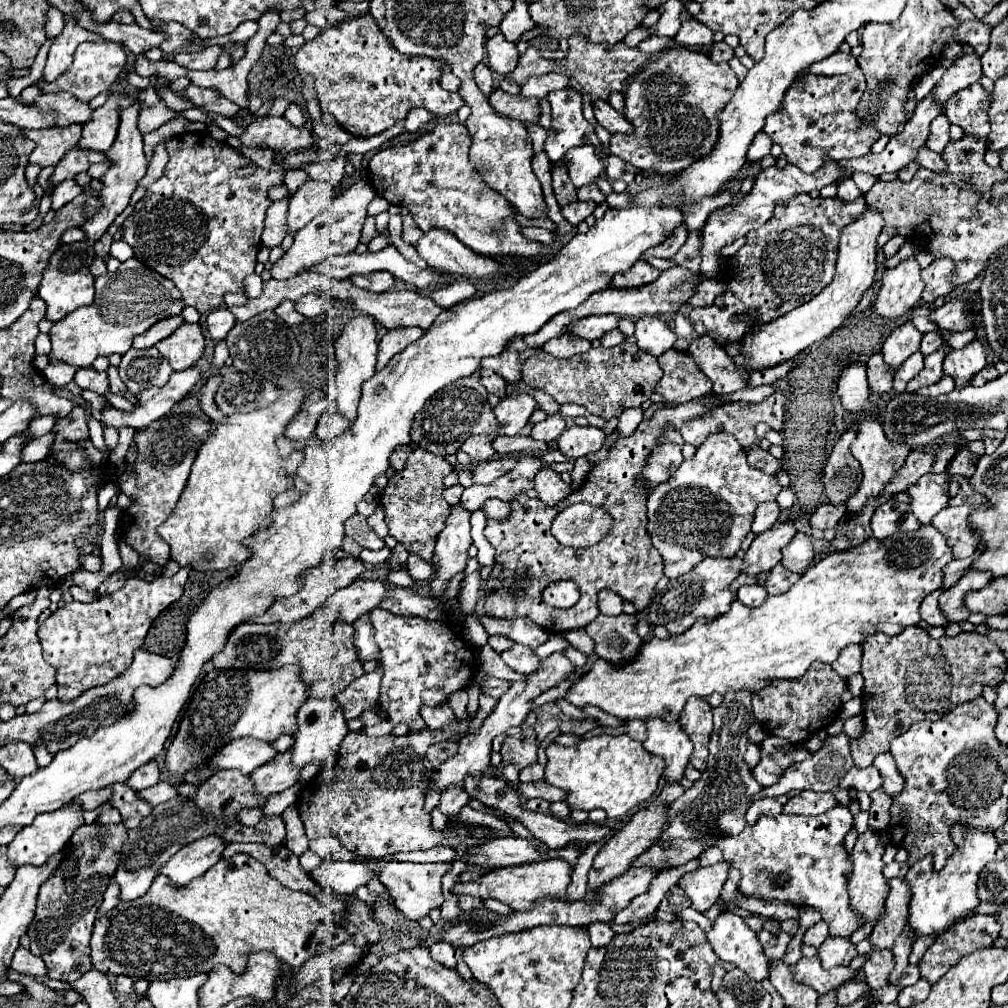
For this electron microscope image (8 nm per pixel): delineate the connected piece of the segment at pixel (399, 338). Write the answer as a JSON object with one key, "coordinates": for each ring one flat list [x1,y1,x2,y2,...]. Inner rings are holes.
{"coordinates":[[402,327,402,329,394,329,388,331,382,341,380,341,380,351,378,351,378,363,376,363,376,371,384,369,388,365,388,361,402,351,404,347,408,347,410,343,414,343,416,339,422,337,422,329,418,327]]}

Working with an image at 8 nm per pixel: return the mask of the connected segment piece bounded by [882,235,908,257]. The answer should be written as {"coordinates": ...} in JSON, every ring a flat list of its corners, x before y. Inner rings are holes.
{"coordinates":[[894,235,894,237,892,237,892,239,882,247,882,249,884,249,884,253,886,253,886,257,894,255,894,253,896,253,904,243,906,243,906,239,908,239,906,235]]}

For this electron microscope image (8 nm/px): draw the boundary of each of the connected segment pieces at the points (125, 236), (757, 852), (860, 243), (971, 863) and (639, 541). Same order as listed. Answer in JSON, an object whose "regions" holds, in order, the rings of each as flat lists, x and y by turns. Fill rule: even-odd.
{"regions":[[[206,129,196,133,182,133,166,141,170,161,164,169,164,175,154,181,146,195,136,203,134,211,126,217,122,225,122,241,134,249,134,257,140,259,146,267,174,281,182,291,186,305,192,305,202,315,224,303,228,291,244,291,244,279,254,273,256,255,262,247,262,231,266,209,272,205,268,191,272,187,284,185,284,167,278,161,272,161,270,169,254,165,248,157,232,149,226,141,214,139],[254,165,254,175,238,175,242,167]],[[836,805,822,815,786,815,760,817,754,825,746,825,740,835,722,837,716,845,700,853,700,865,730,861,740,873,740,891,748,897,780,899,796,907,810,905,822,911,832,937,850,937,862,921,854,917,846,897,846,877,850,859,844,851,844,835,852,829,848,807]],[[866,209,864,217,858,217,858,221,850,223,842,231,834,281,828,287,824,287,816,297,812,297,806,305,792,309,790,313,786,313,786,317,778,317,770,323,762,325,762,329,758,333,742,339,742,351,750,359,752,369,772,367,772,365,778,365,790,357,796,357,808,345,828,337,834,329,838,329,842,325,842,321,850,315,850,311,858,303,858,297,862,297,862,293,874,281,876,239,878,239,882,225,884,225,882,217,876,211]],[[954,829,954,843,958,845,954,857,946,861,944,869,934,873,930,869,930,857,912,865,906,873,904,881,910,887,910,917,908,923,914,931,914,939,920,937,938,937,948,931,956,921,962,921,972,909,980,905,978,899,978,875,990,861,1002,861,1004,853,994,841,994,833,986,833,984,829]],[[694,399,682,403,678,407,662,407,658,409,650,421,642,421,638,429,628,437,618,437,610,449,610,457,594,465,582,487,572,491,564,501,550,507,540,499,530,499,522,495,514,499,512,513,504,521,488,519,484,535,490,545,496,549,496,563,492,567,492,577,486,581,486,615,498,619,514,619,528,617,536,625,548,629,550,633,564,633,572,629,586,627,600,611,596,605,596,595,602,589,612,589,622,595,626,601,632,601,638,611,642,611,655,595,655,587,664,575,664,563,658,549,652,545,650,535,646,531,646,501,648,489,638,479,642,469,648,463,648,457,658,447,662,433,666,427,680,429,686,421,694,417,702,417,710,413,722,399],[574,503,592,503,602,505,614,517,614,529,606,541,594,547,564,547,550,533,550,525,556,513],[552,581,574,581,580,589,580,601,570,609,554,609,542,603,542,589]]]}

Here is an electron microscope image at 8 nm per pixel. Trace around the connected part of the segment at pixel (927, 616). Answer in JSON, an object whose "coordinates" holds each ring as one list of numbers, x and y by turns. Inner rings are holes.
{"coordinates":[[940,589,930,593,924,598,919,608,921,619,933,627,944,627,948,623,946,617,942,615,938,607,940,593,942,593]]}

